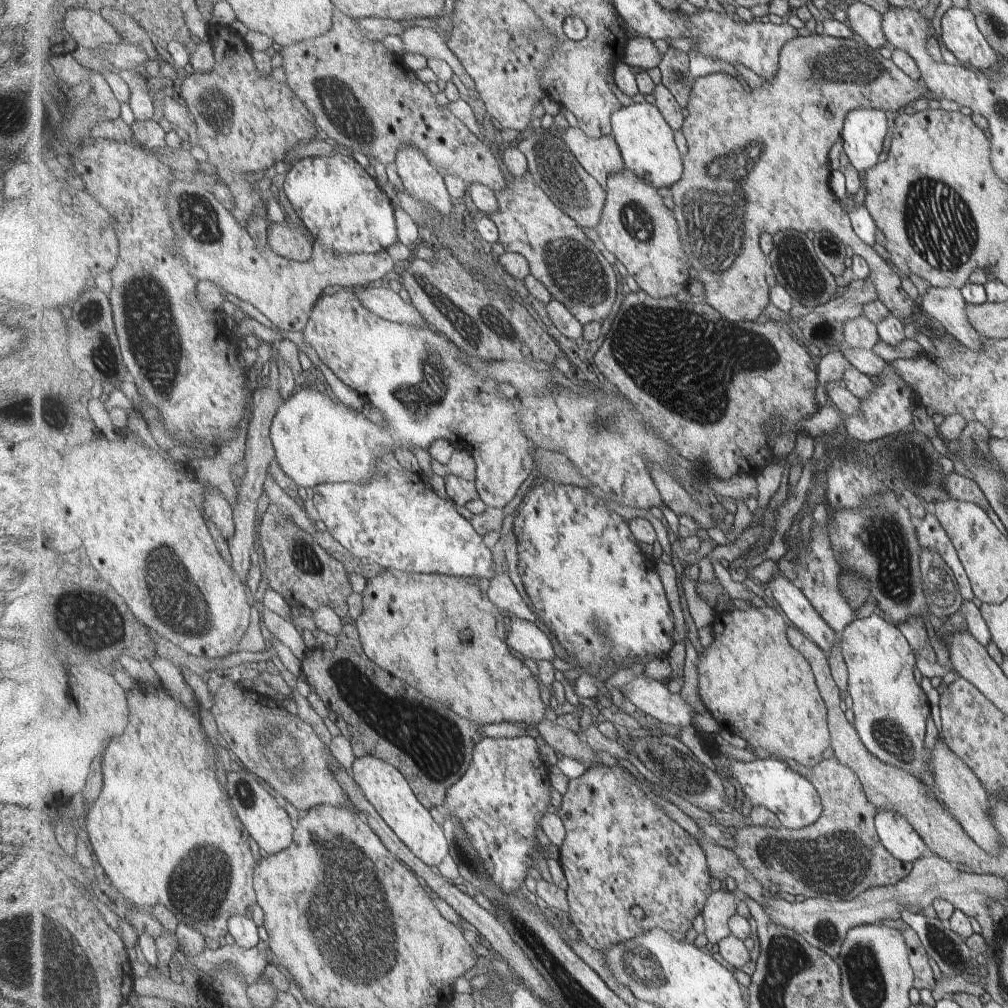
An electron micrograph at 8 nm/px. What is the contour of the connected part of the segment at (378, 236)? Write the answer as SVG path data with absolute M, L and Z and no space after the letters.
M345 150L336 155L304 158L292 164L288 171L284 189L296 214L315 237L315 242L342 255L358 255L383 252L399 241L397 209L390 196L380 188L376 178Z

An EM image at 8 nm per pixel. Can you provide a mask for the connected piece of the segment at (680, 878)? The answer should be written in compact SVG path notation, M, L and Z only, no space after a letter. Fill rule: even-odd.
M597 766L596 768L591 768L587 774L583 778L576 778L576 779L570 779L569 780L569 787L567 791L565 791L565 794L562 795L562 804L558 811L560 818L564 820L564 826L567 827L567 838L564 840L564 845L561 847L561 858L560 862L565 868L565 874L567 875L568 881L569 881L569 890L567 891L570 910L568 912L568 916L572 916L574 920L571 920L576 927L579 929L579 933L581 933L582 937L584 937L584 941L592 947L592 949L595 949L596 951L604 951L608 952L610 950L614 949L614 946L622 945L626 942L635 940L636 938L645 936L646 934L649 934L652 930L655 929L663 929L669 932L669 934L672 934L677 940L685 941L686 934L692 930L694 926L694 920L696 920L696 916L701 913L705 913L706 906L709 902L710 896L713 892L712 890L712 866L710 864L710 859L708 859L708 856L706 856L706 852L704 852L704 848L698 844L698 840L696 838L692 838L692 836L674 820L674 818L671 818L671 815L664 811L632 778L629 778L628 774L622 770L622 768L610 768L610 766ZM632 906L639 906L644 909L645 911L645 917L642 920L636 920L634 916L632 916Z

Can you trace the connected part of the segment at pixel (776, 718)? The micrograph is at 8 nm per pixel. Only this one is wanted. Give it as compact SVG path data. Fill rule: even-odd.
M774 606L753 607L719 613L713 626L714 642L699 656L699 693L722 730L744 738L749 745L763 748L773 757L795 760L808 769L822 763L826 750L833 746L829 726L829 707L818 687L818 676L809 659L790 641L790 626L782 611Z

